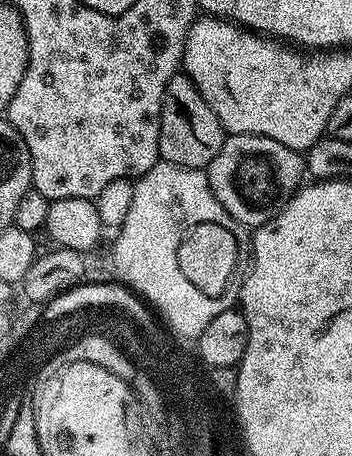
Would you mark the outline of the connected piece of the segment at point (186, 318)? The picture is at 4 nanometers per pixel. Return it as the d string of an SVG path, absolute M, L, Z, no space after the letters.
M157 161L146 174L135 180L132 191L132 200L128 203L128 212L124 215L124 224L120 227L120 232L116 235L116 244L112 247L112 263L116 266L115 278L123 286L131 289L144 301L154 308L155 314L159 316L165 324L169 323L178 334L184 339L199 340L202 329L218 317L218 313L229 310L229 307L222 301L213 301L200 295L200 290L192 287L186 282L181 274L181 267L176 267L176 242L191 229L193 223L203 220L210 221L210 224L220 223L225 227L226 232L230 232L238 227L238 224L222 209L218 197L210 189L207 170L199 167L183 167Z

